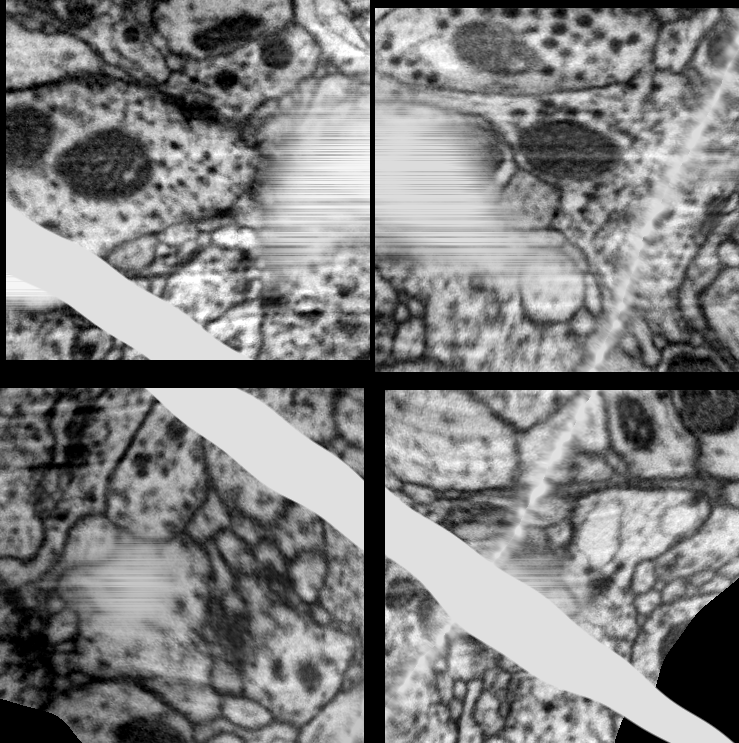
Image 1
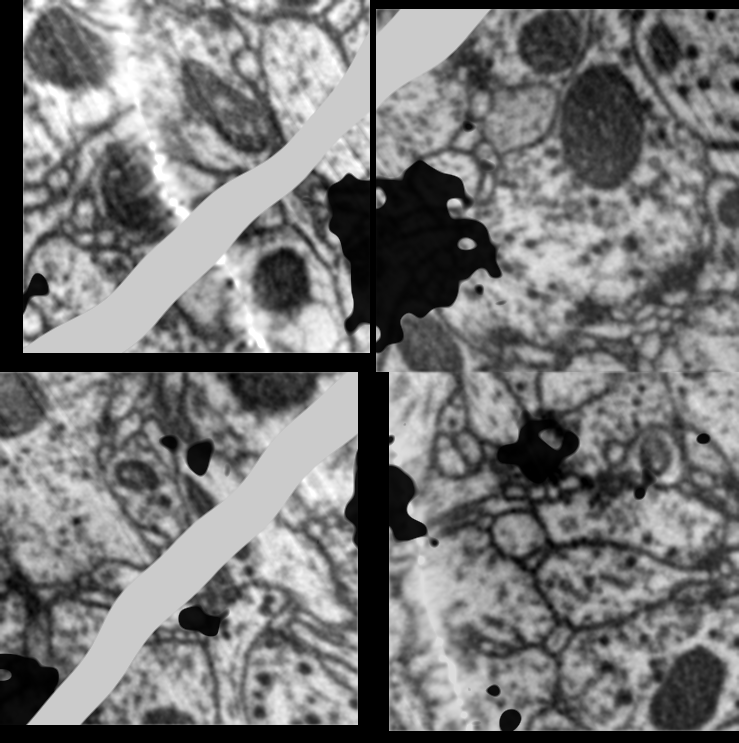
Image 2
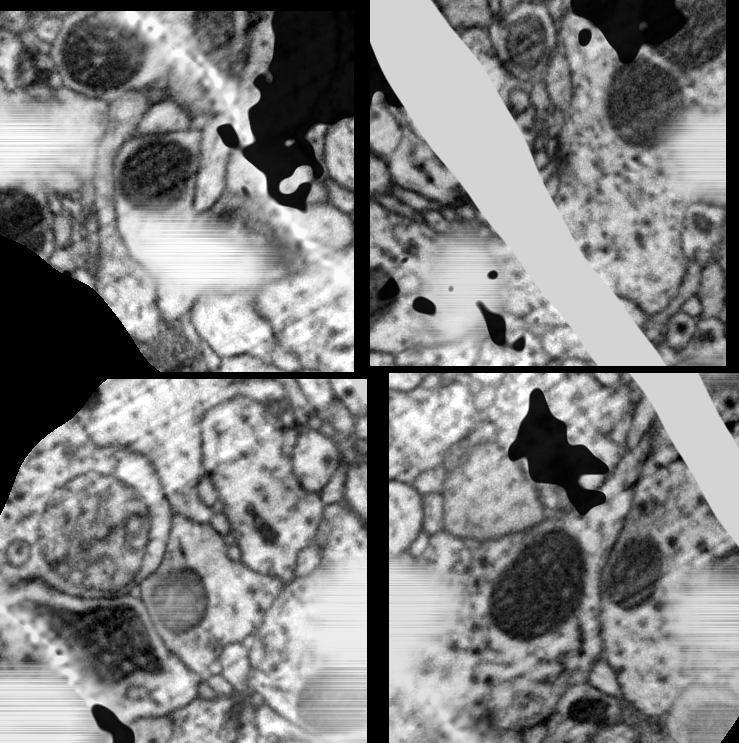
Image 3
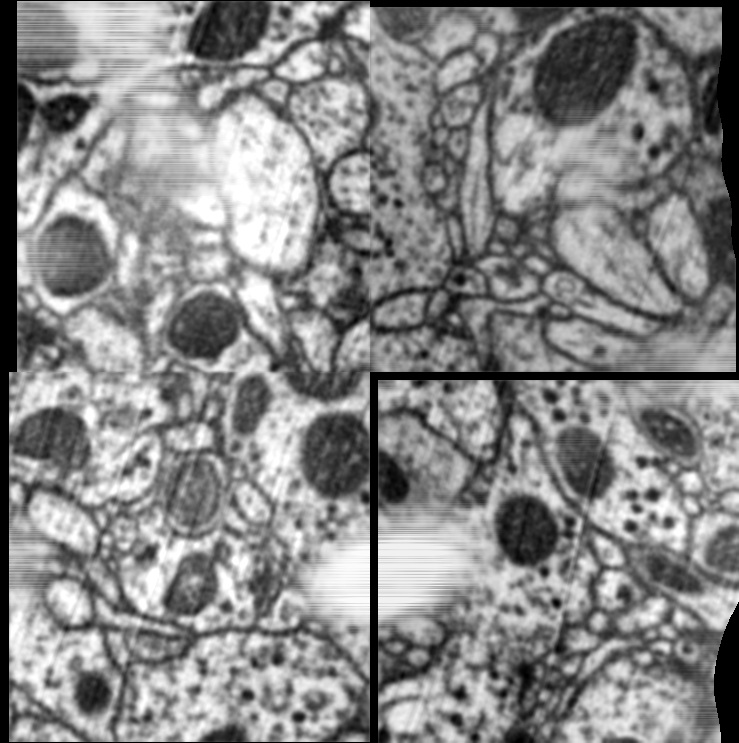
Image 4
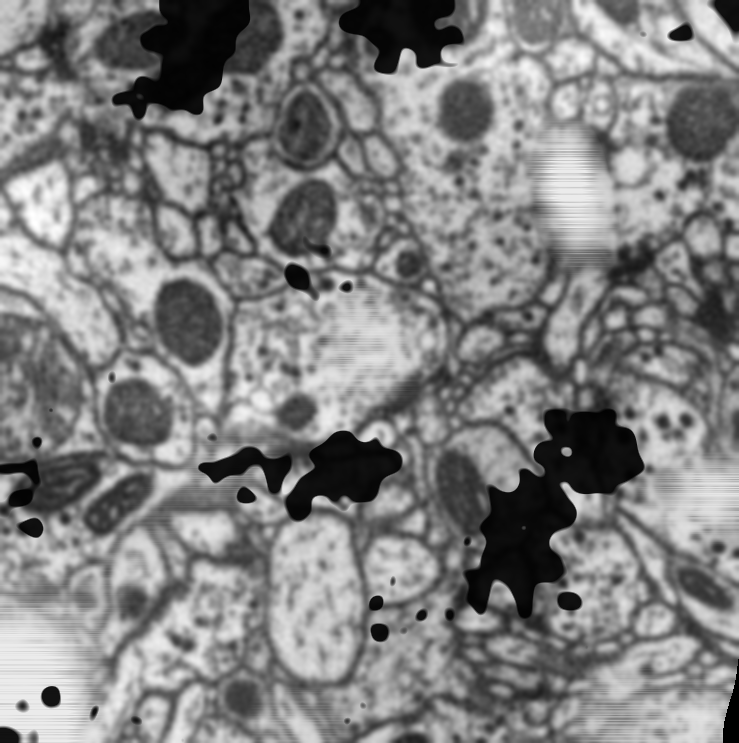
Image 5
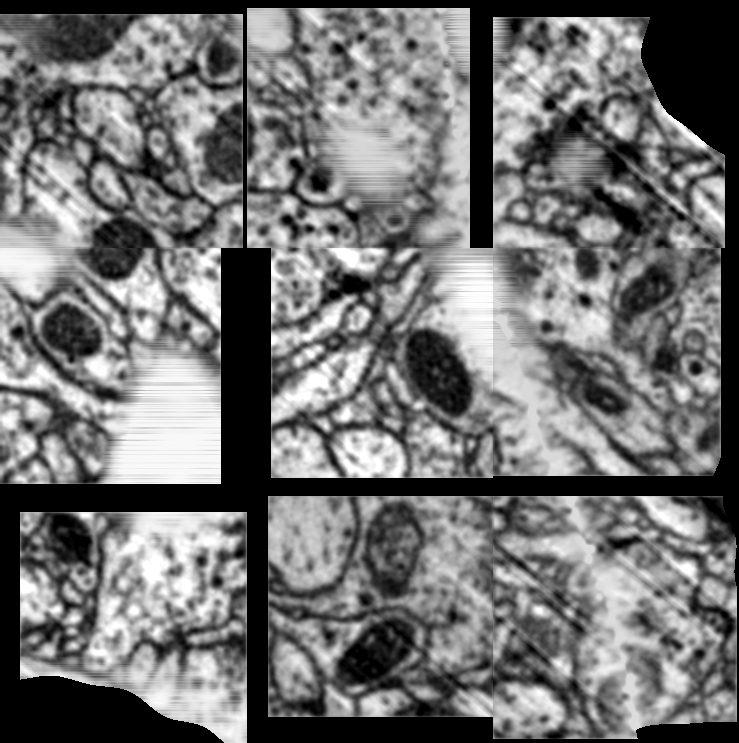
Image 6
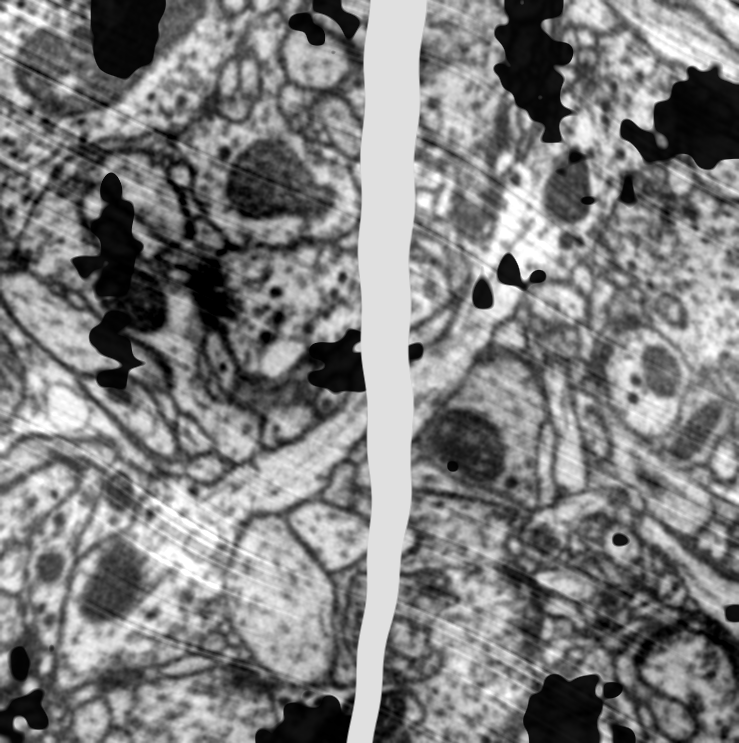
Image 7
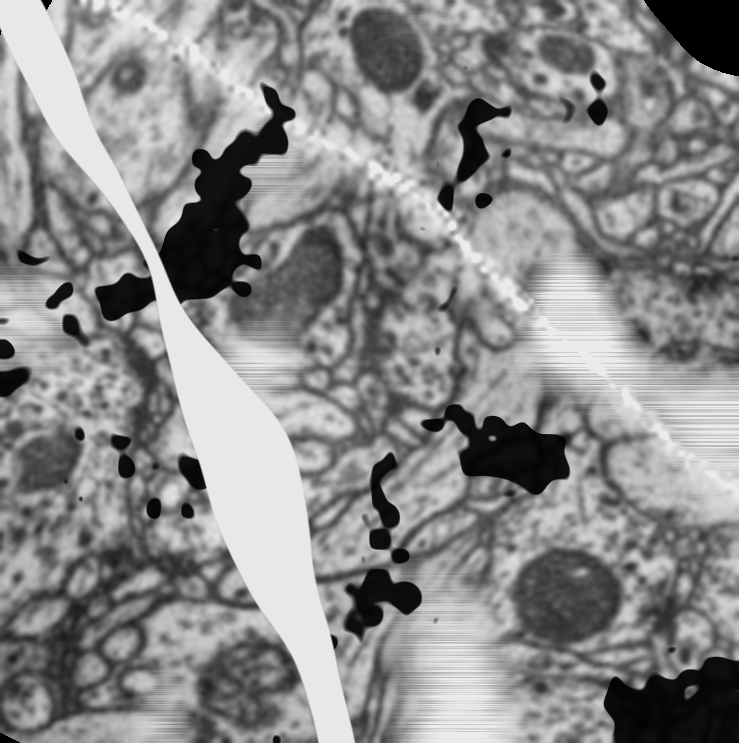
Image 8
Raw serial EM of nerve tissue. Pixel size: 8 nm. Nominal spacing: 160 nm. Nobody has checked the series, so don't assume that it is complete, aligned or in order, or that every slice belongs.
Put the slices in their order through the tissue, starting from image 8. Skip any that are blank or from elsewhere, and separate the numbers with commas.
8, 7, 6, 5, 4, 3, 2, 1

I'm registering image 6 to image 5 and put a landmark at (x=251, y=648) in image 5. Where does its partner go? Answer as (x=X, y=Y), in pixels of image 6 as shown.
(x=236, y=577)

